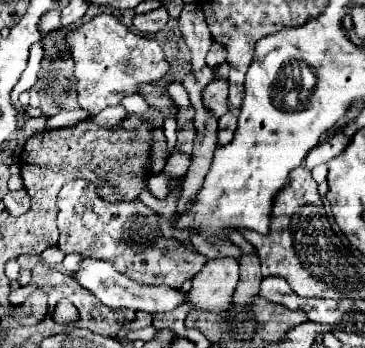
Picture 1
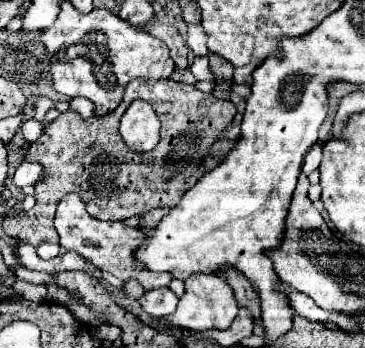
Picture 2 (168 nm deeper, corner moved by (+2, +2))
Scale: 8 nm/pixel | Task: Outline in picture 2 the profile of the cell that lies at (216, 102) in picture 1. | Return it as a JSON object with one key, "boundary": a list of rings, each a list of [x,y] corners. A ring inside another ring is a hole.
{"boundary":[[[172,79],[130,81],[122,105],[118,105],[114,113],[108,113],[108,117],[82,119],[74,111],[60,113],[54,121],[46,123],[42,135],[30,145],[26,155],[28,161],[44,169],[42,179],[34,185],[34,197],[38,201],[32,211],[6,215],[2,219],[4,233],[14,239],[16,245],[30,243],[34,249],[46,241],[58,243],[58,233],[52,223],[54,211],[58,201],[70,191],[78,191],[84,203],[94,203],[94,217],[108,221],[144,215],[156,207],[178,205],[182,195],[204,175],[198,165],[234,115],[236,105],[230,99],[218,99],[212,93],[202,93],[192,85]],[[134,99],[148,101],[162,121],[162,139],[150,153],[132,153],[118,133],[118,121]]]}

